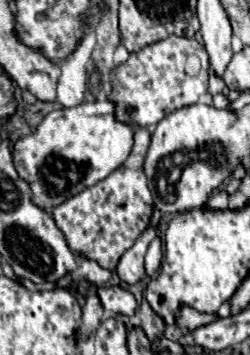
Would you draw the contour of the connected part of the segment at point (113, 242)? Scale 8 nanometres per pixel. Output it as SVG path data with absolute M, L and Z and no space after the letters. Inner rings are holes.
M136 127L130 157L116 171L112 171L106 179L98 181L96 185L84 189L82 193L70 197L68 201L52 209L52 217L58 229L64 233L68 247L76 255L94 259L100 267L110 271L116 269L122 253L128 251L140 237L140 233L150 225L154 203L142 169L148 145L150 133L144 127Z

